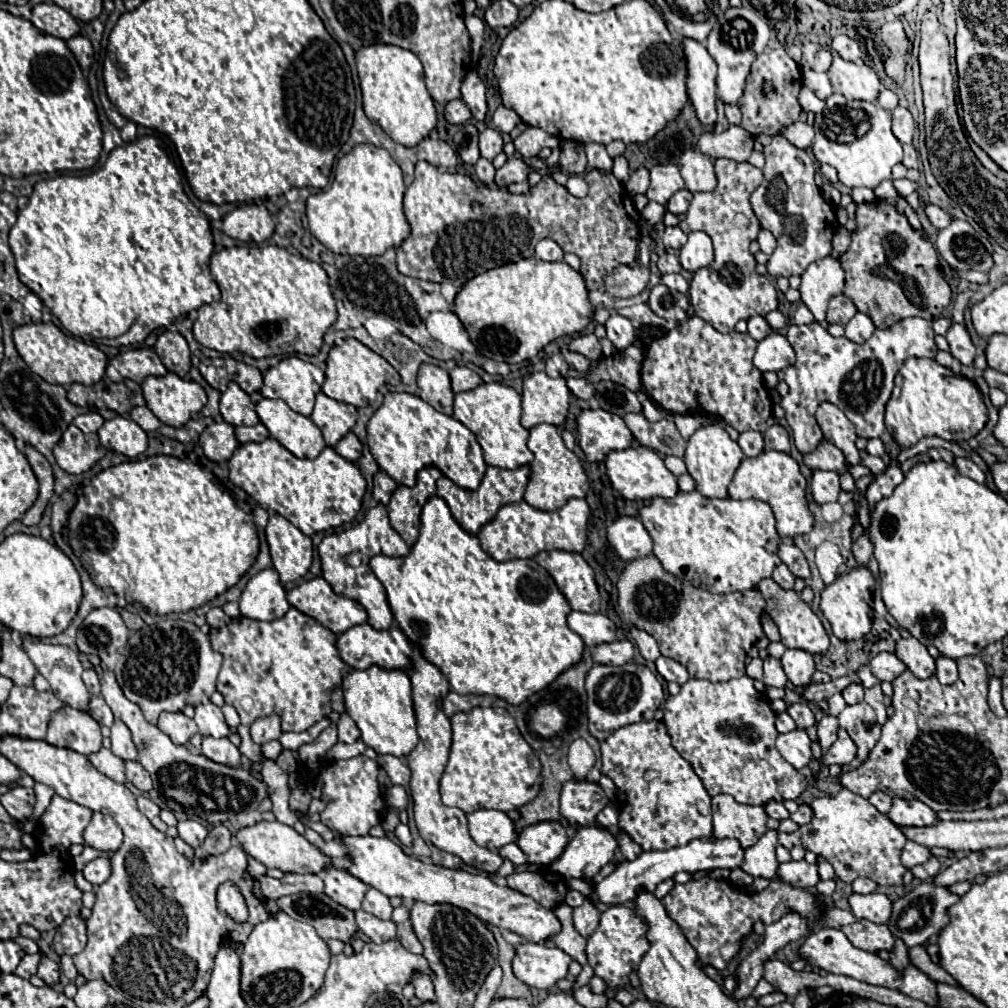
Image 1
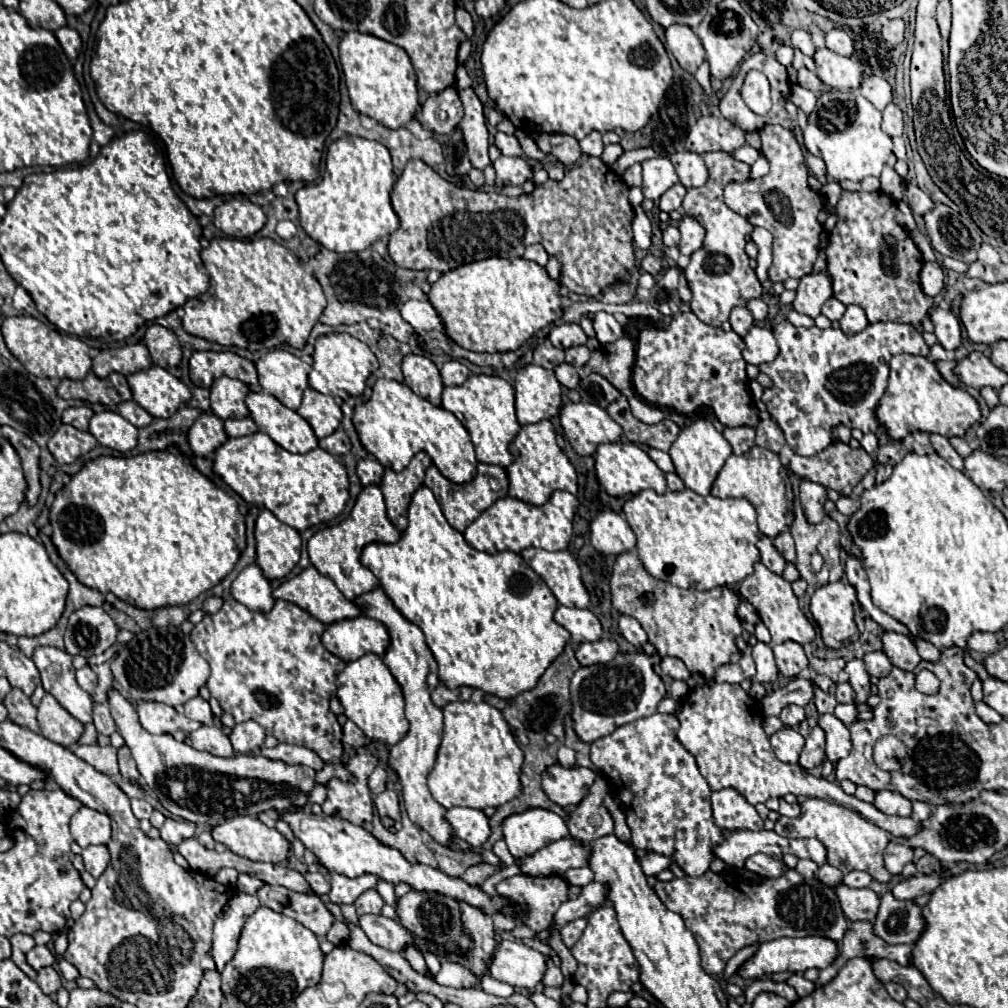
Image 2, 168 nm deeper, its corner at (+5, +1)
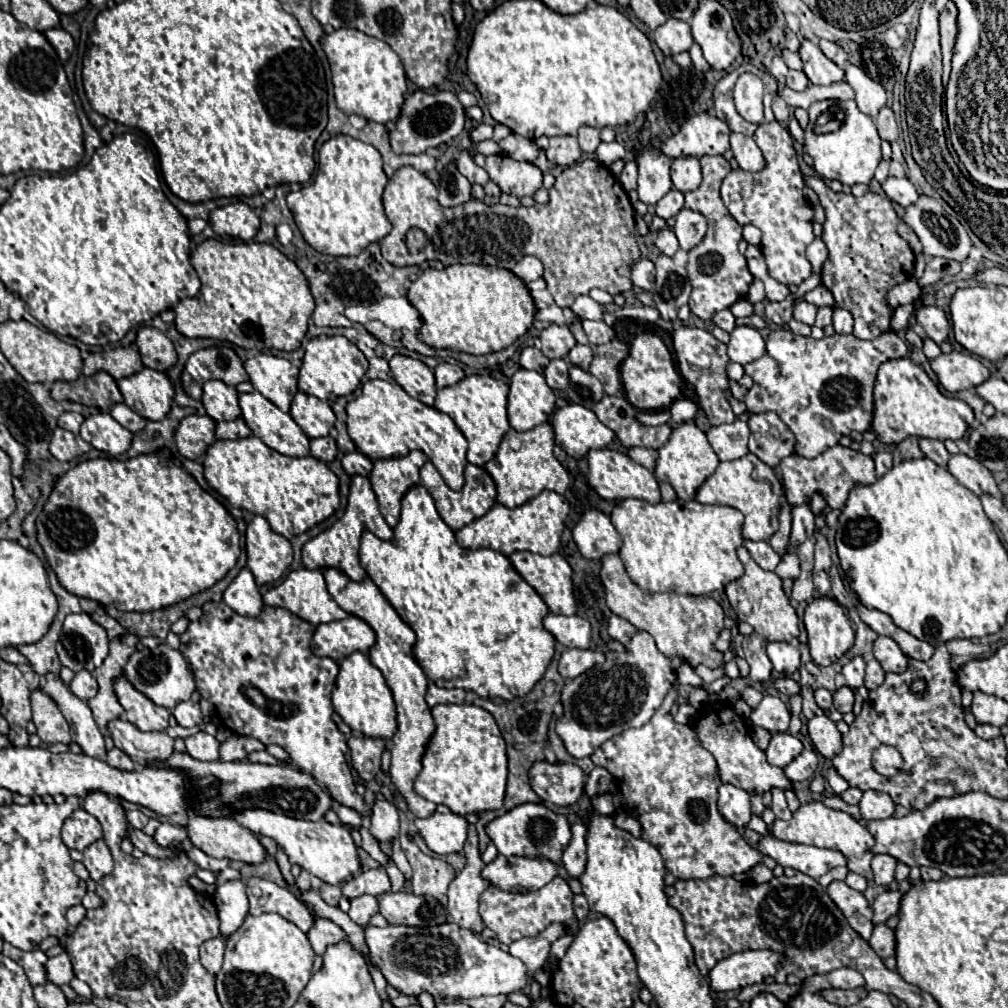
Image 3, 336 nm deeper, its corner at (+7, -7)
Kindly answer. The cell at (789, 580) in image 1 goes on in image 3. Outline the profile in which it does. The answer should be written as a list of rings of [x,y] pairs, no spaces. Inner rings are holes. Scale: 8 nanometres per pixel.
[[[745,540],[743,544],[749,554],[753,556],[753,560],[763,568],[763,570],[773,570],[779,562],[781,562],[781,556],[767,544],[767,542],[753,542],[753,540]]]

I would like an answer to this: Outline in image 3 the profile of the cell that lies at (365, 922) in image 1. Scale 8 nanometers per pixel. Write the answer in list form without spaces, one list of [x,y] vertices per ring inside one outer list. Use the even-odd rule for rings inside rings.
[[[451,922],[435,928],[367,926],[365,940],[373,962],[379,966],[385,980],[401,994],[419,996],[427,990],[435,996],[435,1002],[439,1002],[443,994],[453,998],[497,996],[525,990],[529,984],[527,968],[519,958],[503,952],[499,946],[483,942],[473,932]]]

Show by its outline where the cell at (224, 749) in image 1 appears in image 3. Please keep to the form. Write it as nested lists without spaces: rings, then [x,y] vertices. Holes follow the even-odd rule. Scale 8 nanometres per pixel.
[[[199,730],[197,734],[185,738],[185,746],[187,752],[203,762],[211,762],[211,760],[219,760],[219,742],[215,736],[209,736],[207,732]]]

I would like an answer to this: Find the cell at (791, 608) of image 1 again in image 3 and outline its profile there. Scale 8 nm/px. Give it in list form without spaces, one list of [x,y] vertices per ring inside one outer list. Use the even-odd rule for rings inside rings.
[[[741,546],[737,552],[739,560],[745,566],[745,574],[739,580],[733,580],[725,586],[727,600],[731,608],[735,610],[737,618],[741,622],[747,622],[755,628],[759,636],[763,636],[767,642],[791,642],[793,638],[799,638],[799,618],[795,608],[791,606],[789,598],[783,592],[781,578],[775,572],[767,572],[755,564],[751,554]]]

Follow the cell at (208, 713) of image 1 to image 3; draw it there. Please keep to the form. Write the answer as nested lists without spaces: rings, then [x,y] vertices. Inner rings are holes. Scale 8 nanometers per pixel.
[[[187,700],[187,702],[179,702],[173,710],[173,716],[177,718],[177,722],[185,728],[197,728],[203,724],[203,714],[199,704]]]

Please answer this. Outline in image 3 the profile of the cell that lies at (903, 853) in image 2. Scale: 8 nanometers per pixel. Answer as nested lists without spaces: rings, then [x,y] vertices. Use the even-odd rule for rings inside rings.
[[[875,854],[873,862],[871,862],[871,868],[873,868],[873,874],[875,874],[875,884],[881,884],[881,886],[887,886],[895,880],[895,866],[897,866],[897,860],[889,854]]]

